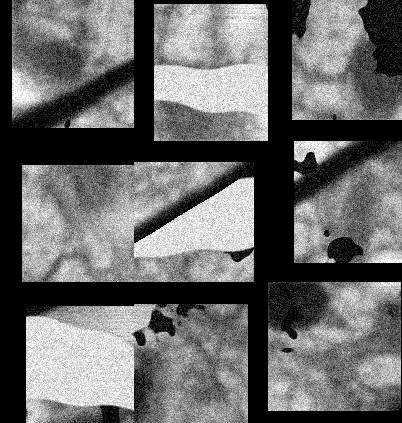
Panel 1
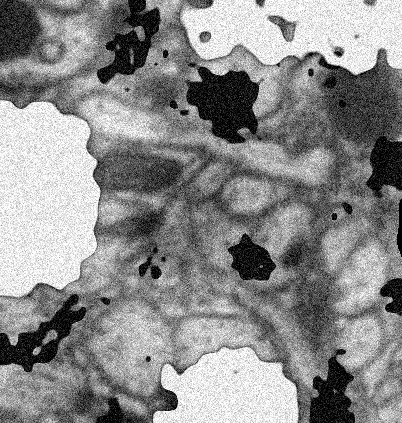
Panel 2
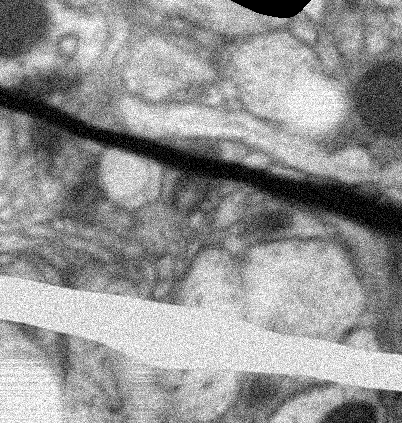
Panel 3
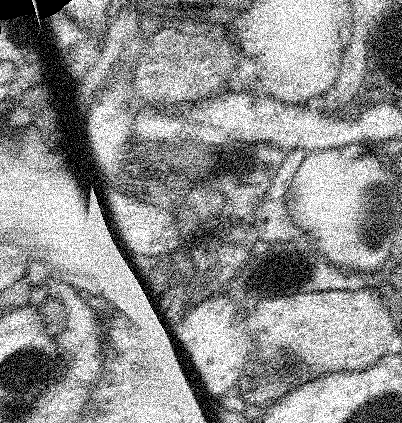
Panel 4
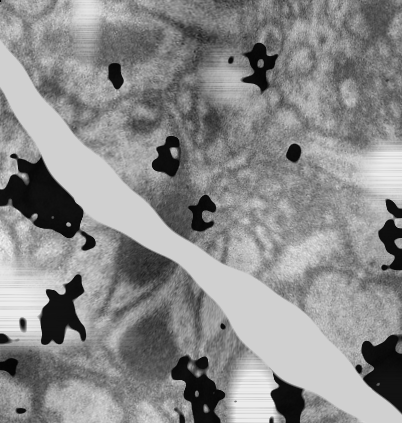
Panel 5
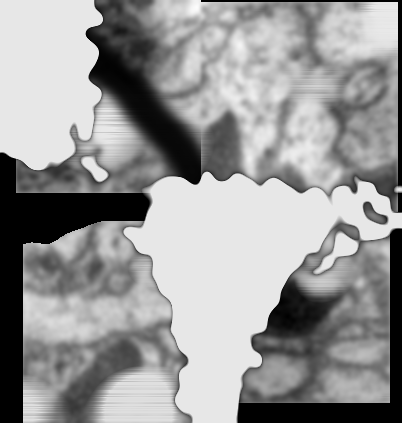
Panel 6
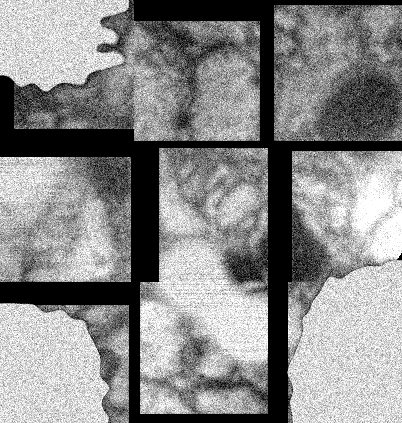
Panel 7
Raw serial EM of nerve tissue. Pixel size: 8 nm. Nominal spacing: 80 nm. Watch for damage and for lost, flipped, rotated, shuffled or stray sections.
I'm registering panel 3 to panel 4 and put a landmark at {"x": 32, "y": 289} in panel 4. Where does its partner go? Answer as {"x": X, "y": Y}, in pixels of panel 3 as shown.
{"x": 2, "y": 257}

